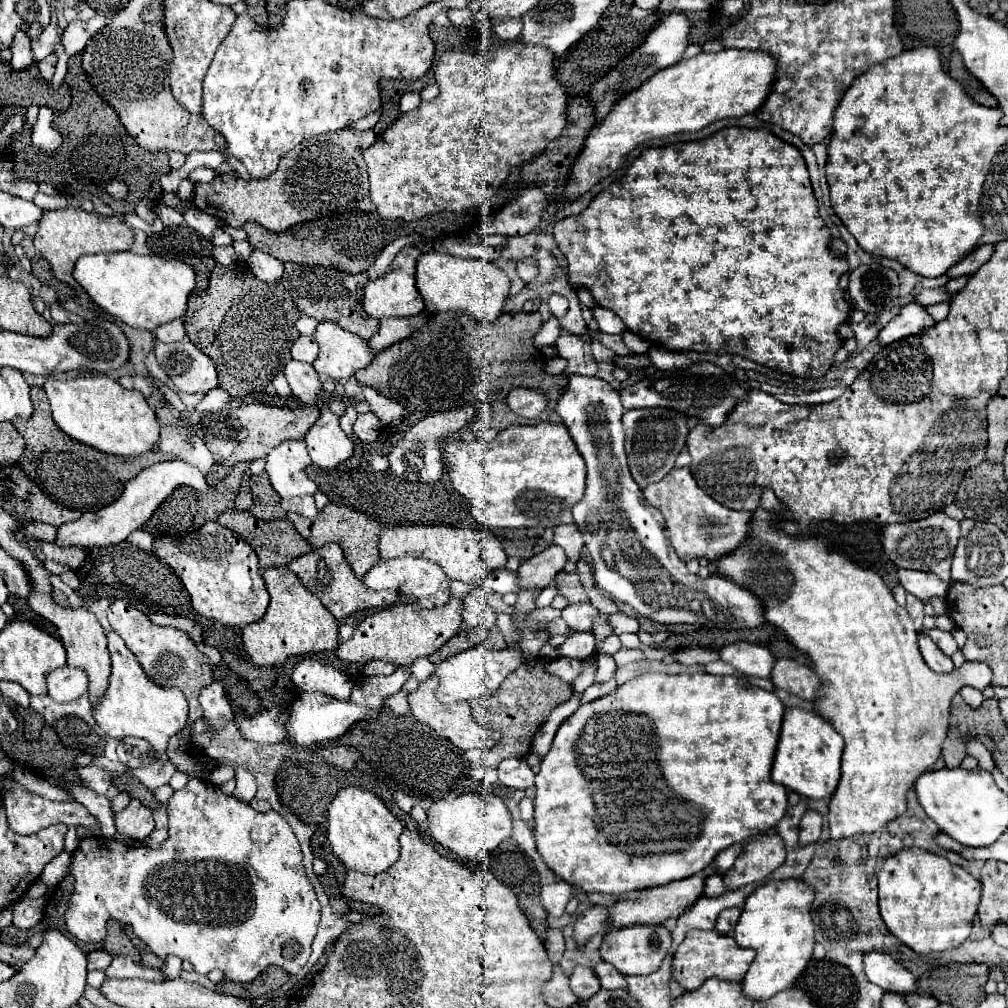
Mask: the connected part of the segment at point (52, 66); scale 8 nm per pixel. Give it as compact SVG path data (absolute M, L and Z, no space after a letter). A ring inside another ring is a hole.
M52 54L52 56L48 56L48 58L44 58L44 60L40 60L38 62L38 68L40 68L40 76L44 78L44 80L50 80L52 76L54 76L54 70L56 70L56 54Z

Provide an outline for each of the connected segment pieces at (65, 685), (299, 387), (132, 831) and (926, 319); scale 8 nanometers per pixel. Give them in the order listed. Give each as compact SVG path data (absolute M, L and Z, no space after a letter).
M64 666L48 676L48 696L56 702L74 702L88 692L88 676L84 670Z
M290 360L284 368L284 374L288 378L288 384L290 384L294 396L297 396L312 408L318 408L320 386L322 384L318 382L318 376L312 370L312 366L304 364L304 362Z
M132 800L126 810L116 814L116 830L132 840L144 840L154 830L152 810Z
M910 302L910 304L902 306L900 314L896 314L894 320L890 320L884 328L880 328L876 340L878 340L878 344L886 346L904 336L920 334L924 328L928 328L932 324L934 324L932 316L918 302Z

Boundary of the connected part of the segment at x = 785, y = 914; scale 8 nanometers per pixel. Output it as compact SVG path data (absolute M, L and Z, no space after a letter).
M772 880L756 888L738 918L734 930L734 940L742 948L752 948L756 952L744 980L742 994L756 1002L766 1002L778 992L790 988L794 980L806 970L812 960L814 948L814 924L810 918L812 890L802 880Z

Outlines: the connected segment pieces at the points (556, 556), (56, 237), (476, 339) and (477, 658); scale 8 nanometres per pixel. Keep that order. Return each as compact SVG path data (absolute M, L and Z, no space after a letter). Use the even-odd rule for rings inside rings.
M548 546L544 552L528 558L518 568L518 578L522 586L538 586L546 588L558 570L562 570L566 564L566 554L560 546Z
M60 208L48 210L38 222L34 236L34 248L50 262L54 276L74 288L72 268L80 256L104 254L104 252L126 252L132 244L132 230L116 216L102 216L96 212L84 212L82 208Z
M440 312L440 314L430 316L428 324L416 334L412 334L410 338L396 342L392 344L392 348L378 352L376 360L372 360L368 368L358 370L354 376L360 384L366 384L374 388L378 394L394 402L400 402L406 414L414 414L414 412L432 414L432 412L456 410L460 406L472 406L480 412L480 420L488 422L492 428L502 432L508 426L520 422L520 416L516 416L506 402L508 392L514 390L516 384L538 390L552 404L556 402L564 386L564 378L552 376L544 370L544 356L534 346L534 336L540 326L542 326L542 316L538 312L530 312L530 314L528 312L508 312L508 314L502 314L490 326L482 326L480 322L468 318L466 314Z
M474 646L466 652L460 652L456 656L442 660L440 664L436 664L436 672L434 672L434 676L440 682L438 690L436 690L438 700L444 704L452 704L452 702L462 702L462 700L472 700L478 696L494 694L498 690L500 682L520 666L520 662L522 662L520 656L522 654L514 648L494 652L484 646Z

